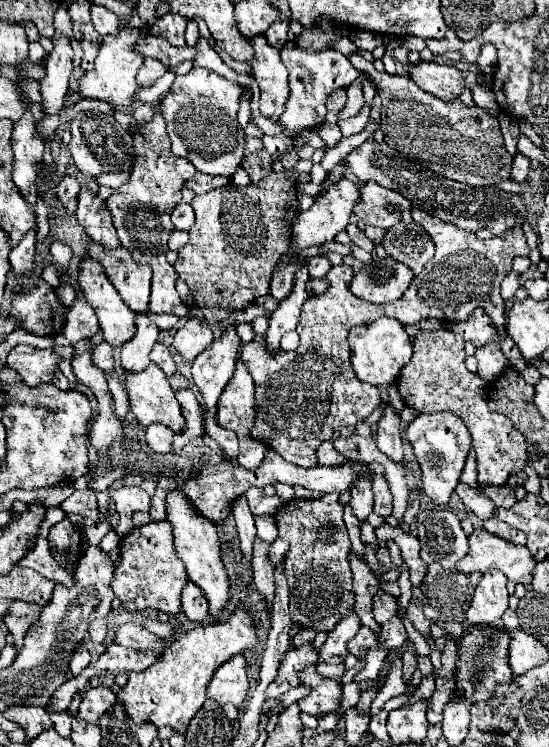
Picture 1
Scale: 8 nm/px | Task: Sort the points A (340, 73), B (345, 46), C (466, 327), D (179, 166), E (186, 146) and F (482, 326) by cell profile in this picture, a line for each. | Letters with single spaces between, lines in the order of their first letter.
A
B
C F
D
E

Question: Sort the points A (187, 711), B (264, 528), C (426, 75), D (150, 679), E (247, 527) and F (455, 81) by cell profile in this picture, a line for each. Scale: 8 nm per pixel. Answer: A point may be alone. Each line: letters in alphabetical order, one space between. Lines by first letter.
A D
B
C F
E

